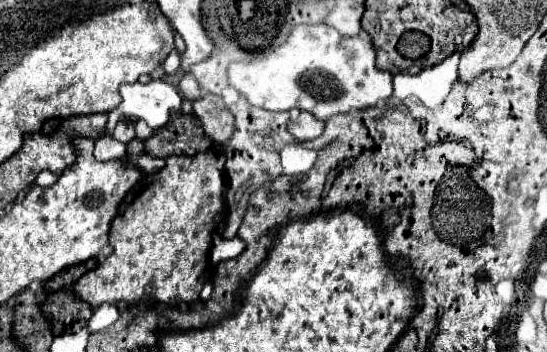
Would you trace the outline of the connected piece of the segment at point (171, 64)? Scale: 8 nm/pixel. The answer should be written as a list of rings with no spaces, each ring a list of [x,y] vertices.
[[[174,49],[172,53],[168,53],[168,57],[166,57],[166,61],[162,63],[162,67],[166,69],[168,75],[174,75],[174,73],[178,71],[178,67],[180,67],[180,55],[178,55],[176,49]]]

